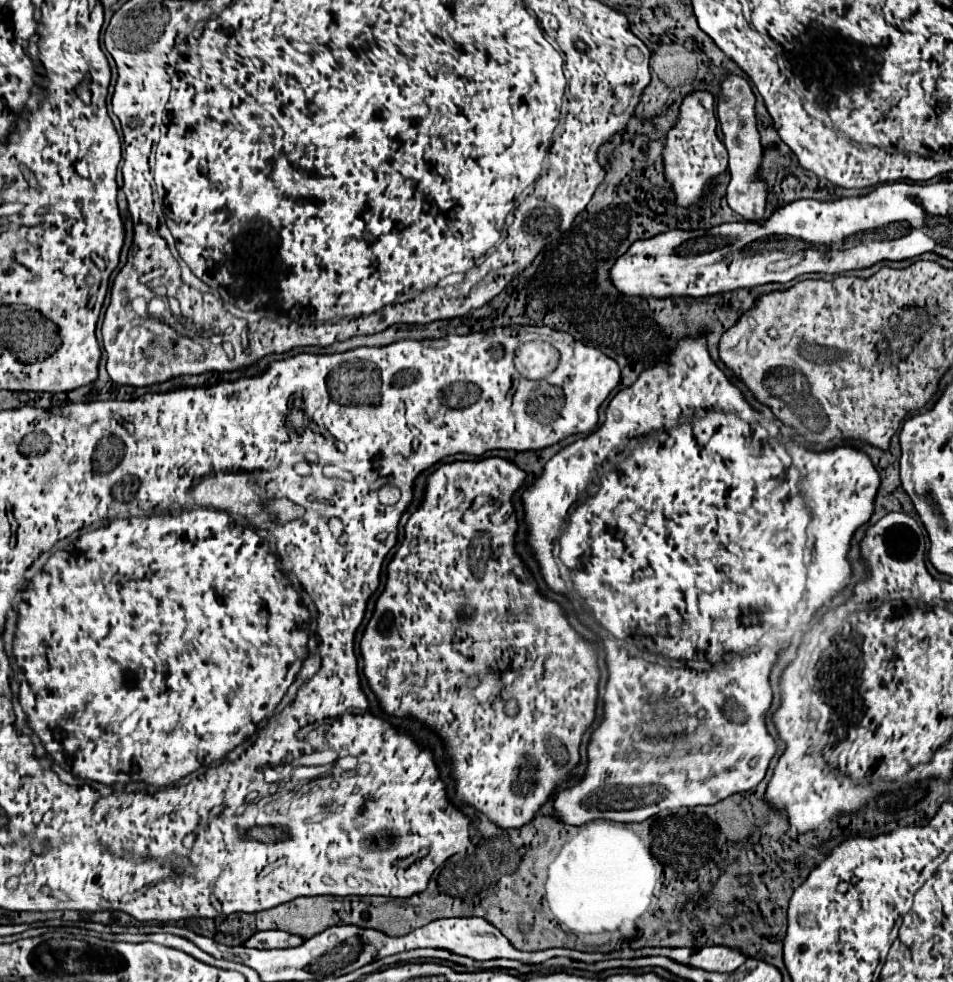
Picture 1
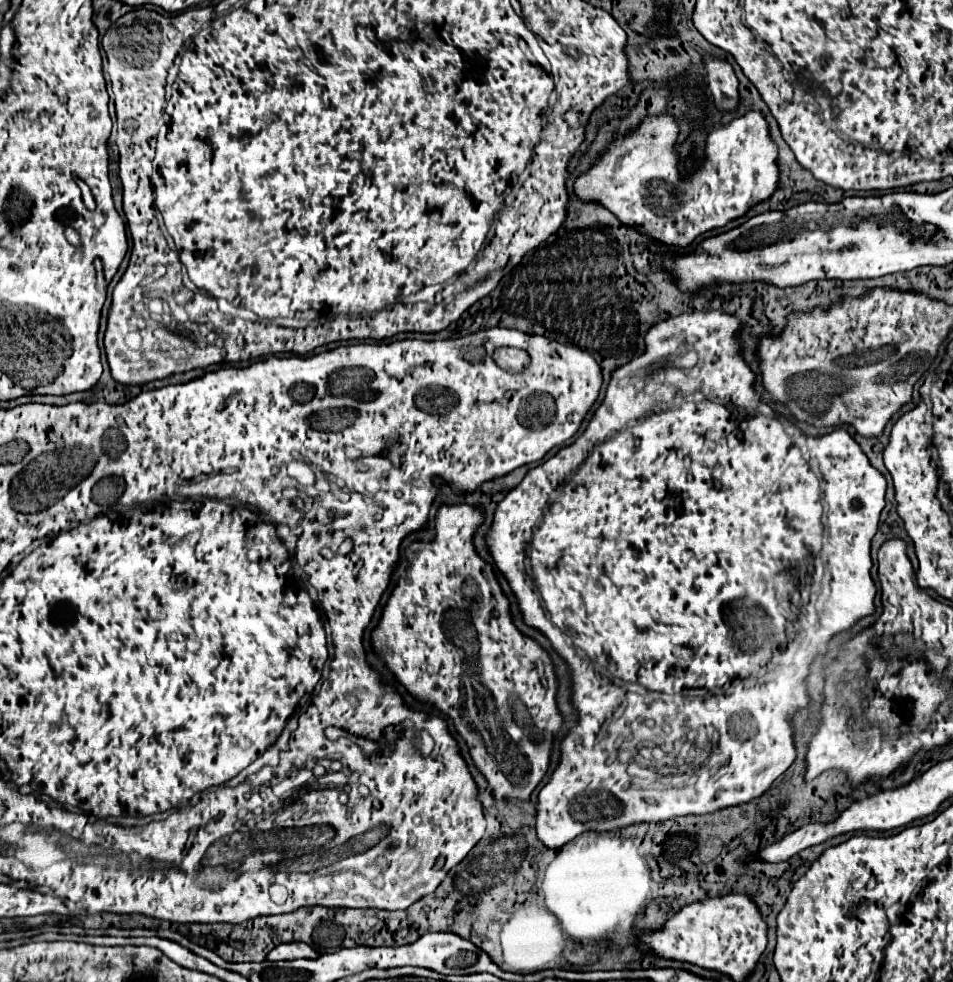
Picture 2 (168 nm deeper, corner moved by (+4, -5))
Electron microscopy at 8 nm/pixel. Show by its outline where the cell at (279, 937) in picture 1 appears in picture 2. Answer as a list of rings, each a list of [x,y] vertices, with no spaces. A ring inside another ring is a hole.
[[[291,942],[291,944],[279,944],[275,950],[269,952],[267,960],[299,960],[299,958],[319,958],[319,952],[313,950],[305,942]]]

